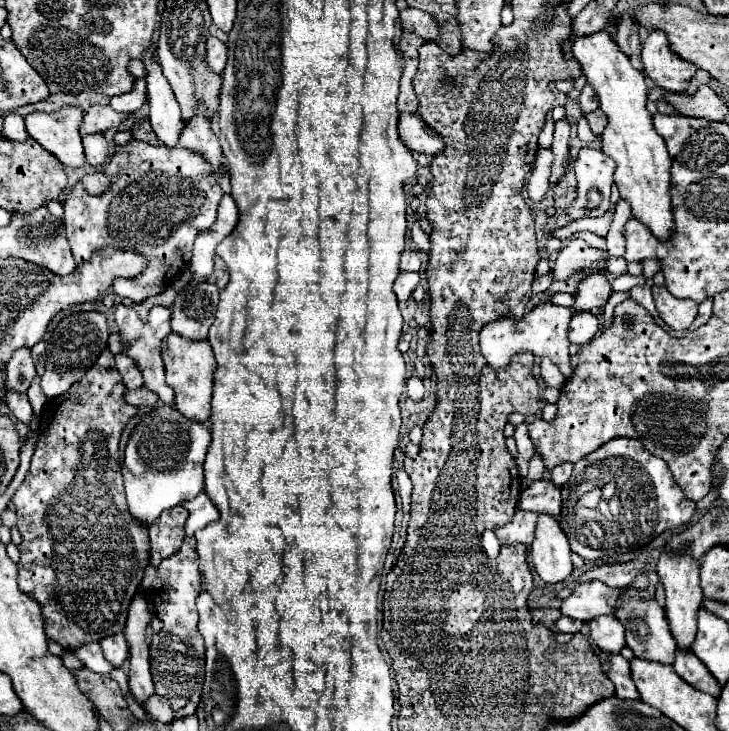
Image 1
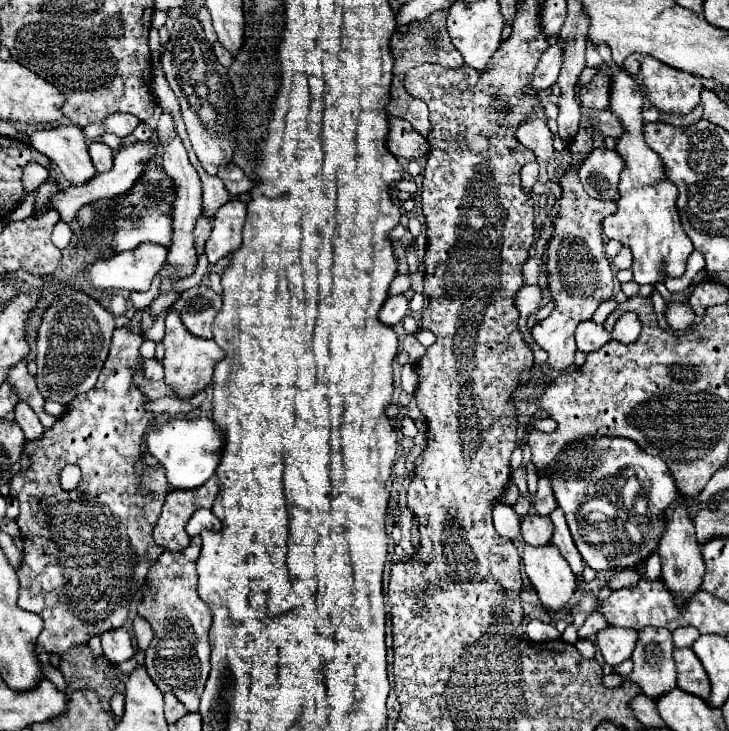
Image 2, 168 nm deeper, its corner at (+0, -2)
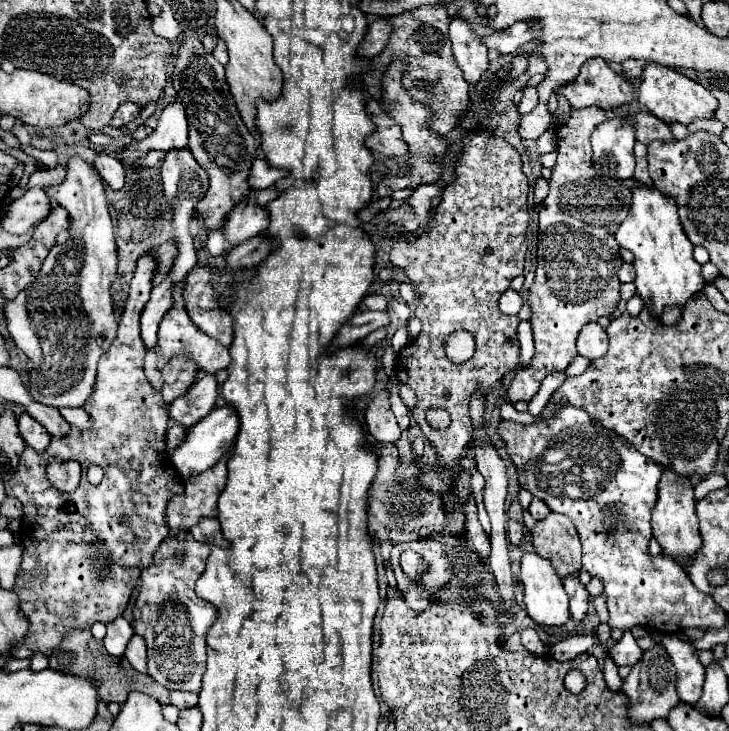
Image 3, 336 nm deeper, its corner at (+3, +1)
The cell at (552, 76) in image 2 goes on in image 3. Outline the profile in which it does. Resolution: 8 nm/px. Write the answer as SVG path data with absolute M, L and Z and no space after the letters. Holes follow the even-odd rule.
M525 87L525 89L523 89L523 97L521 97L521 101L517 103L517 111L519 111L521 115L525 115L527 111L533 111L537 103L539 103L539 101L537 101L537 91L535 91L535 87Z

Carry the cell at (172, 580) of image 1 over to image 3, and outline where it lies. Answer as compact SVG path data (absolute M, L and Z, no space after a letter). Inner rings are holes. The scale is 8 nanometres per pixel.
M173 535L165 539L175 541L163 541L153 553L151 565L141 573L141 591L133 607L133 629L147 643L147 673L167 689L197 693L207 659L205 633L217 617L217 611L195 595L195 581L205 571L209 545L195 539L177 539Z

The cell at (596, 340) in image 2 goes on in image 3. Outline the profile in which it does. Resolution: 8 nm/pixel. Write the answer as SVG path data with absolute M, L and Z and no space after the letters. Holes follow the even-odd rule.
M589 323L579 331L577 351L589 361L595 361L607 353L607 333L599 327L599 323Z

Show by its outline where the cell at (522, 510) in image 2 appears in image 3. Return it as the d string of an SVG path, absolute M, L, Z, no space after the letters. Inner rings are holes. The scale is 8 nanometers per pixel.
M507 521L507 539L509 539L509 545L513 549L519 549L519 543L521 543L521 537L523 537L523 531L521 531L521 523L517 521Z

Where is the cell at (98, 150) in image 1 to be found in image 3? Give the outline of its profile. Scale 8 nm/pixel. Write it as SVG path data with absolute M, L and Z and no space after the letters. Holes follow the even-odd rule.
M99 155L95 161L95 169L97 169L99 177L103 179L105 187L117 191L125 185L125 169L123 169L121 161L117 161L109 155Z

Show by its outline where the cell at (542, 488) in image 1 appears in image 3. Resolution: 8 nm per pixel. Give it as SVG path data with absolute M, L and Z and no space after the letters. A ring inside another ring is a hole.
M573 573L571 577L563 579L563 585L565 585L565 591L569 595L569 601L571 601L571 617L581 623L589 611L589 593L585 589L585 585L579 583L579 573Z

